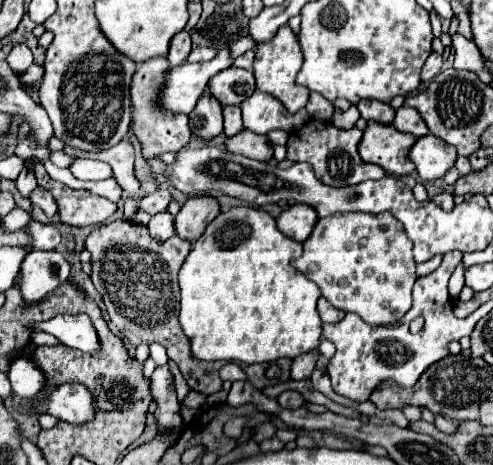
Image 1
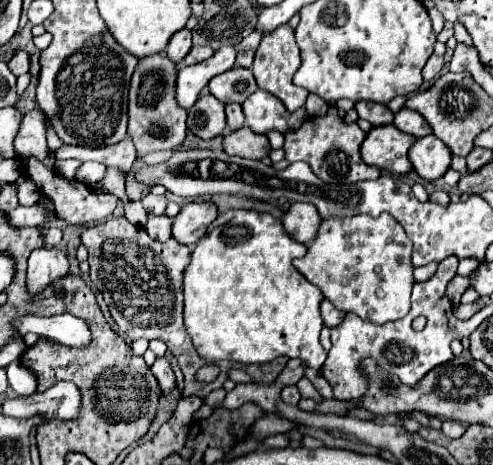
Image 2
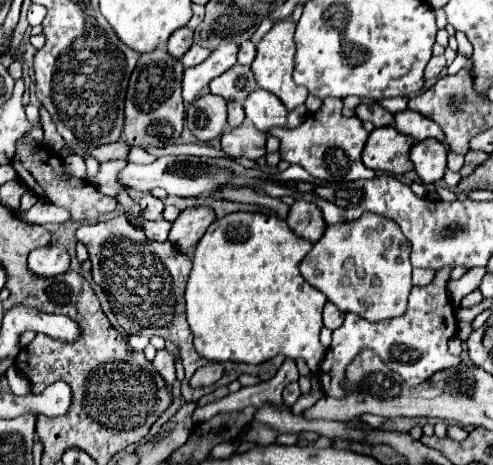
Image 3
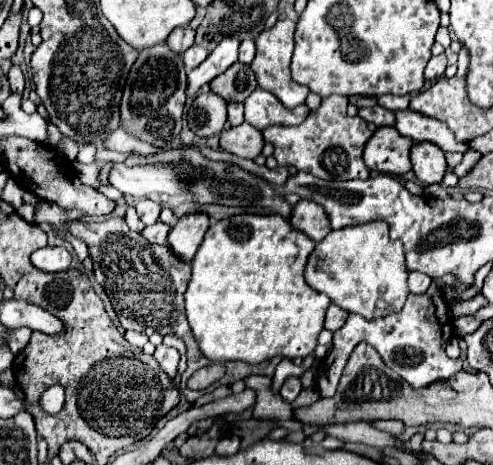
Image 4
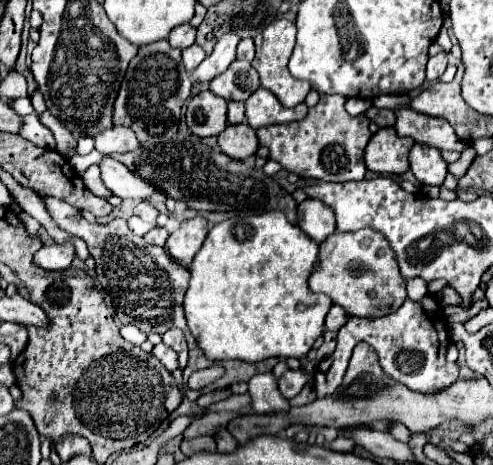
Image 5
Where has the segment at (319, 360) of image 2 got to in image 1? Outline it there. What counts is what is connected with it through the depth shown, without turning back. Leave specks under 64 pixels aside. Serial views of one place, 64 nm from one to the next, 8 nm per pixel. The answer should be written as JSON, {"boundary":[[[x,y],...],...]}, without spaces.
{"boundary":[[[230,208],[218,214],[204,234],[192,244],[192,250],[178,274],[180,280],[180,324],[192,342],[192,354],[204,361],[235,361],[256,364],[278,358],[296,358],[318,350],[322,322],[316,302],[320,288],[298,272],[290,260],[302,254],[302,244],[290,240],[276,228],[276,220],[256,208]]]}

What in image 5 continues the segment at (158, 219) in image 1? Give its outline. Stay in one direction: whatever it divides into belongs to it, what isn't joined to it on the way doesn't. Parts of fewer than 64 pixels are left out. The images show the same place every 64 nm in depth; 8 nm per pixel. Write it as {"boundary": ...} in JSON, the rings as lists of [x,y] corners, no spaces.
{"boundary":[[[152,228],[152,230],[144,236],[144,240],[146,240],[148,244],[154,244],[154,246],[164,246],[164,244],[166,244],[166,238],[168,238],[168,230],[166,230],[166,228]]]}

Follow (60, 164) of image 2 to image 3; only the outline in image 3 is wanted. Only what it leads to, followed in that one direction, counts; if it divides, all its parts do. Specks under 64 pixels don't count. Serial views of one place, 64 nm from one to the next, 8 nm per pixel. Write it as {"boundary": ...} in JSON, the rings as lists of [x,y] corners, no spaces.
{"boundary":[[[72,155],[62,161],[67,174],[78,179],[86,180],[87,171],[84,159],[79,155]]]}

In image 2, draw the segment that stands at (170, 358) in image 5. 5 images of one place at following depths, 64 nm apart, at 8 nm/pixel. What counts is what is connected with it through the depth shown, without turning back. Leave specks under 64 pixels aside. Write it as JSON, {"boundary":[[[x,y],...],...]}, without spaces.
{"boundary":[[[156,358],[154,364],[152,364],[152,372],[162,388],[164,394],[168,394],[174,386],[176,386],[176,380],[174,380],[174,372],[170,368],[170,362],[166,358]]]}

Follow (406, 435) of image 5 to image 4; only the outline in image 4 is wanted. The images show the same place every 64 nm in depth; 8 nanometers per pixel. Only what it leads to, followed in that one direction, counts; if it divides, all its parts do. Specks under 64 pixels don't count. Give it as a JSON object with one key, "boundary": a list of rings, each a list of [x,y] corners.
{"boundary":[[[377,420],[372,425],[379,430],[390,433],[394,437],[398,437],[404,431],[404,423],[399,420]]]}

